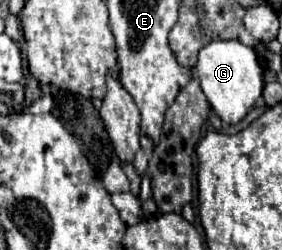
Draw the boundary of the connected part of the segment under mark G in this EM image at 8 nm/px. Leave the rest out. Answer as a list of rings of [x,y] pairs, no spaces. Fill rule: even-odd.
[[[213,41],[205,45],[199,51],[195,75],[201,81],[201,89],[211,109],[227,123],[239,123],[263,91],[263,67],[259,57],[251,47],[239,41]]]

